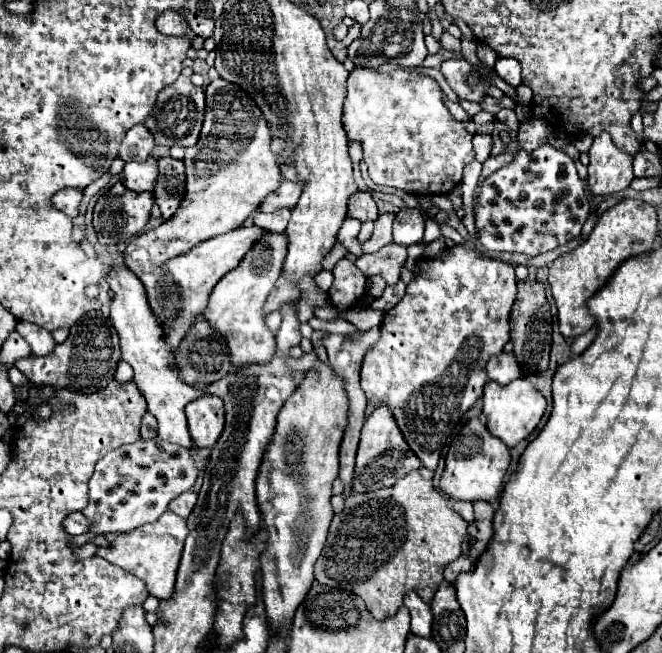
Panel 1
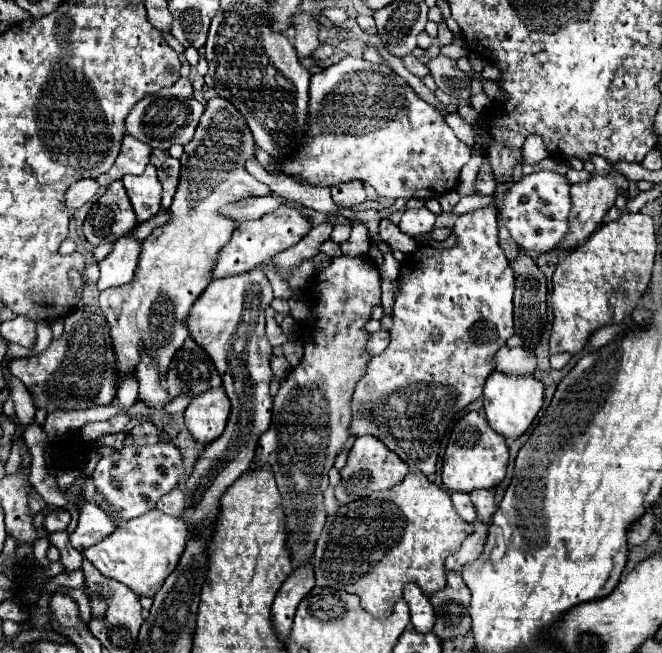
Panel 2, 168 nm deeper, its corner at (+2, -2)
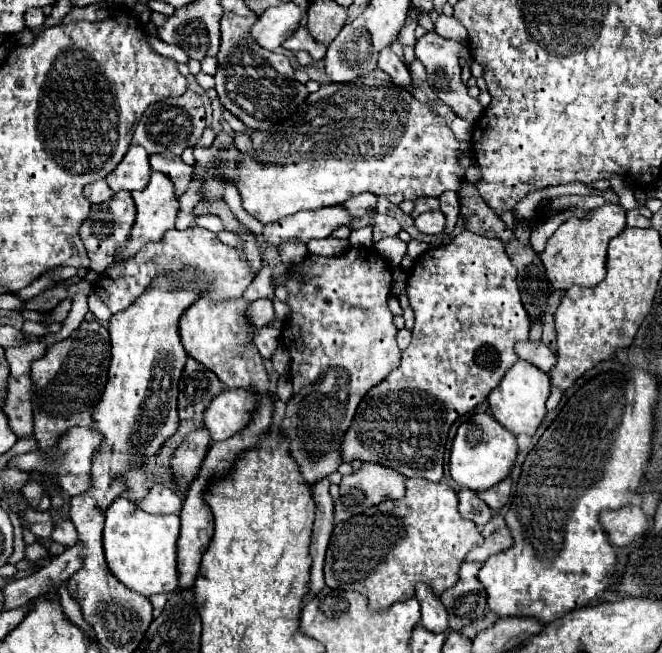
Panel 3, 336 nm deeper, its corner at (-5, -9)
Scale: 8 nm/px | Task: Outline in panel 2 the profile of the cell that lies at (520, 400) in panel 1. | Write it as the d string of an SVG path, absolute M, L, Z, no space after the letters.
M492 372L484 386L484 412L490 428L504 438L522 436L544 402L544 384L532 376L504 376L502 372Z

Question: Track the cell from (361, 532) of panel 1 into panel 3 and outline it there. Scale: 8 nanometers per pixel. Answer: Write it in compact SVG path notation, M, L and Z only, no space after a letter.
M407 479L405 481L405 497L397 501L383 501L375 507L369 507L365 513L351 517L349 521L337 523L327 547L327 557L325 557L325 585L331 589L345 589L345 591L357 591L363 593L369 599L371 609L387 609L397 601L407 601L413 595L421 603L421 625L427 627L429 631L435 633L445 633L449 629L449 619L447 611L437 595L441 595L445 589L453 587L459 575L459 567L465 561L465 555L477 547L483 537L475 523L469 519L463 519L457 505L457 491L439 481L431 483L427 479Z

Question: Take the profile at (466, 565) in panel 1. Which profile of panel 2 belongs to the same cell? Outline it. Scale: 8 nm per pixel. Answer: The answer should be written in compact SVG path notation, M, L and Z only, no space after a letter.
M476 520L474 522L474 532L464 540L460 550L446 558L446 572L460 572L462 566L474 562L480 556L480 552L484 548L484 542L486 542L486 524Z

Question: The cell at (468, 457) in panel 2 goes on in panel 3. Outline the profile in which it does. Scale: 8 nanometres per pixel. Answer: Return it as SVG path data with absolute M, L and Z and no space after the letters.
M473 413L457 429L449 457L449 469L457 485L479 491L503 481L509 475L511 465L515 463L515 457L517 457L515 435L507 431L501 423L497 423L491 413Z

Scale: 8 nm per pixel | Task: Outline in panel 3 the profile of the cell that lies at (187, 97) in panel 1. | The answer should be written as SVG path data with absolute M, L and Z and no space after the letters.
M185 91L179 97L169 97L147 107L139 125L133 133L133 145L141 145L147 153L163 153L169 151L173 155L181 155L183 149L193 147L201 133L205 131L205 107L197 93Z

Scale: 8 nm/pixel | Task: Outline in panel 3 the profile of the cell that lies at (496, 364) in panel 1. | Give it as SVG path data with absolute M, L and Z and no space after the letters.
M519 341L515 345L515 349L517 349L519 357L523 357L531 363L537 363L537 367L545 373L557 363L555 351L549 345L545 345L543 341Z

